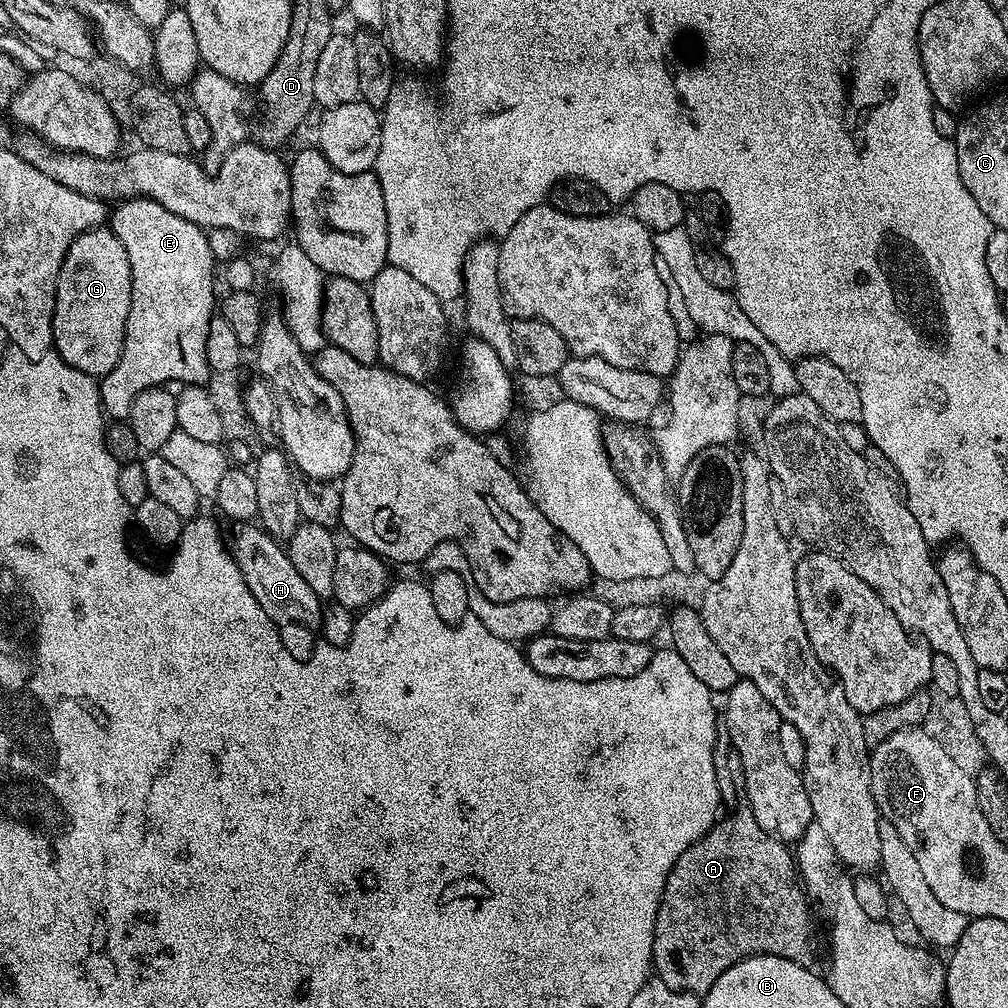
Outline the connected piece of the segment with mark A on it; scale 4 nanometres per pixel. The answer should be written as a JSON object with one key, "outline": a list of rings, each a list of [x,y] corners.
{"outline":[[[747,806],[734,809],[732,816],[728,816],[723,820],[724,817],[701,840],[694,842],[694,846],[690,846],[685,850],[682,858],[678,858],[678,862],[674,862],[674,866],[666,878],[664,897],[660,900],[660,909],[656,915],[657,921],[654,926],[652,966],[658,979],[666,987],[673,988],[676,992],[706,993],[710,990],[710,986],[714,986],[714,982],[718,982],[718,978],[722,978],[722,974],[726,974],[726,970],[730,970],[732,964],[737,964],[748,956],[777,956],[778,958],[786,958],[790,962],[805,966],[813,963],[811,961],[812,924],[808,921],[808,904],[810,905],[810,900],[806,895],[805,889],[802,887],[796,861],[793,853],[790,851],[789,845],[785,841],[775,840],[773,836],[763,832],[758,826],[751,808]]]}

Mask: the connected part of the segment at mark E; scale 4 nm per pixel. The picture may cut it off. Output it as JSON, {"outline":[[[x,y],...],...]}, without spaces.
{"outline":[[[144,196],[121,200],[111,209],[110,227],[113,234],[126,246],[132,271],[132,301],[130,314],[126,318],[124,345],[120,361],[100,381],[100,397],[112,398],[114,408],[107,409],[111,421],[126,420],[129,409],[134,406],[134,398],[147,388],[167,385],[168,376],[180,380],[181,385],[207,385],[210,369],[206,362],[206,334],[218,304],[216,288],[212,285],[212,271],[218,268],[217,261],[210,254],[210,242],[205,229],[178,214],[170,214],[166,206],[148,200]]]}

